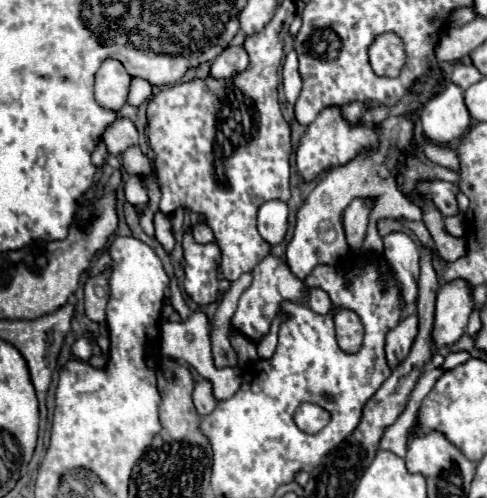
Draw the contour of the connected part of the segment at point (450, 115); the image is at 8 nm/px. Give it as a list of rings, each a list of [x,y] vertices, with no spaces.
[[[448,82],[442,92],[434,94],[422,108],[422,128],[426,138],[438,144],[450,144],[462,138],[470,128],[464,90]]]

